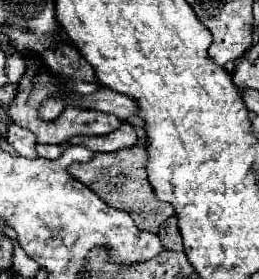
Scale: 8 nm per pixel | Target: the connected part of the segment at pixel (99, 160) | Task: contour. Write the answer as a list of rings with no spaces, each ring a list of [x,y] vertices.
[[[131,146],[131,148],[123,148],[117,152],[109,152],[109,154],[95,154],[93,160],[89,162],[75,162],[69,166],[69,174],[75,176],[79,182],[83,182],[87,188],[91,188],[105,204],[127,212],[135,226],[139,230],[147,230],[147,232],[159,232],[161,224],[171,218],[175,214],[171,204],[159,202],[153,186],[149,186],[149,178],[147,178],[147,148],[145,146]]]

